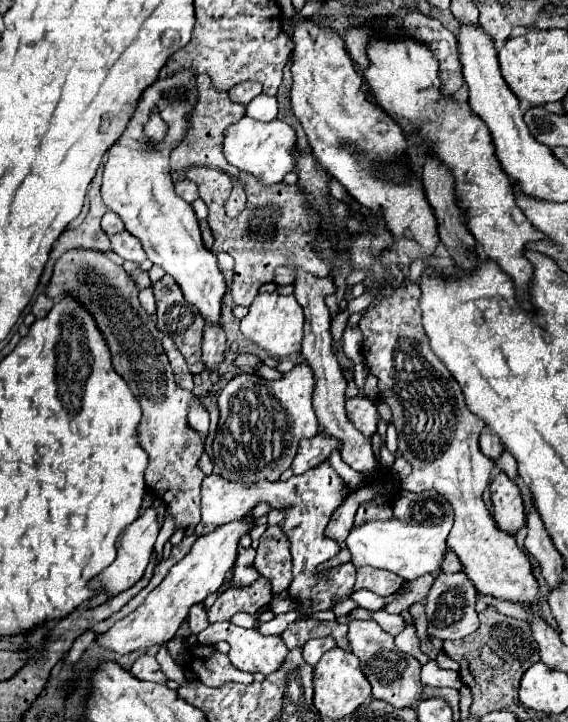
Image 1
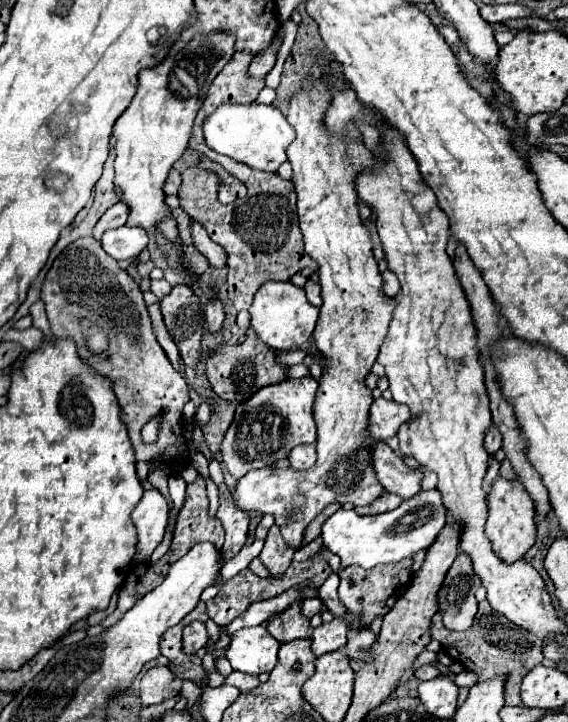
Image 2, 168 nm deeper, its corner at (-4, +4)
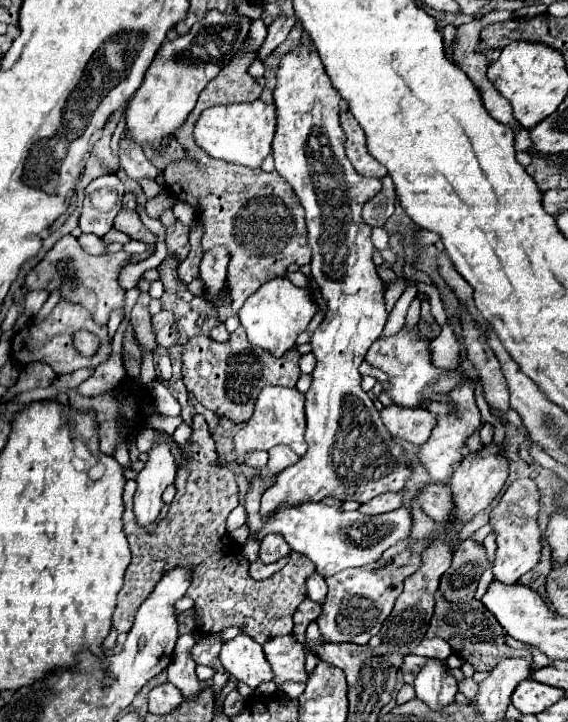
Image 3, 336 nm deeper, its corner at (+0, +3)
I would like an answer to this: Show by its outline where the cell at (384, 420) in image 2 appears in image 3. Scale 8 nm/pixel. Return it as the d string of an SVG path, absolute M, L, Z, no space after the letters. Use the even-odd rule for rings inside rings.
M397 405L385 407L381 411L381 419L393 437L413 445L423 445L437 423L437 417L425 409L401 409Z

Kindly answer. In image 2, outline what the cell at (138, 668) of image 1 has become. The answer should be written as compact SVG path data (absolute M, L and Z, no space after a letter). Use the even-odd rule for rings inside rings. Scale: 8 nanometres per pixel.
M153 666L141 678L139 696L143 706L151 706L165 698L177 696L179 690L181 690L181 680L169 670L169 666Z

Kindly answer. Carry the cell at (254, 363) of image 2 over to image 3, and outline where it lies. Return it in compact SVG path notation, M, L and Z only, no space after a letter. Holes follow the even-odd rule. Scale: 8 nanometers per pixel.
M239 327L229 335L229 341L217 343L209 337L191 337L183 347L181 375L187 391L207 409L233 423L245 423L253 415L257 395L267 385L295 387L299 371L299 351L293 347L283 357L273 357L261 347L253 347L245 339L245 329Z

